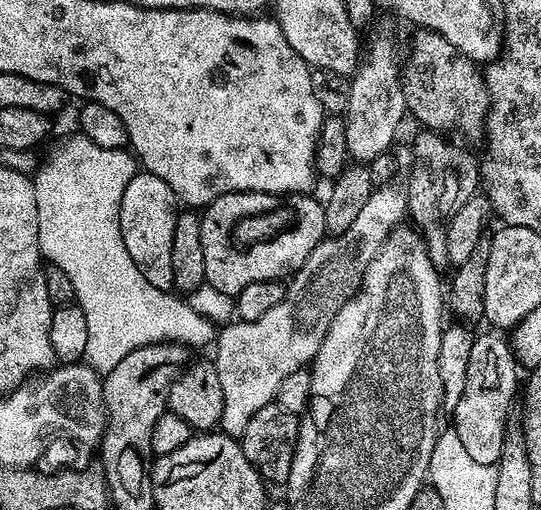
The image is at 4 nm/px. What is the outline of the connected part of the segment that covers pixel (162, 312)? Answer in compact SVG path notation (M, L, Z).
M83 134L75 135L61 146L44 169L41 167L35 173L34 183L41 257L69 276L74 285L75 303L86 314L88 337L84 360L95 372L107 374L114 370L114 366L118 366L118 362L122 362L122 358L126 358L126 354L142 346L177 342L195 349L203 344L211 345L218 335L217 325L202 318L202 314L194 314L187 299L150 286L150 282L146 282L138 270L134 258L126 254L126 242L122 242L120 229L120 207L126 186L130 186L130 178L134 178L138 171L135 155L124 148L106 150L102 146L94 146L94 142L87 140Z

